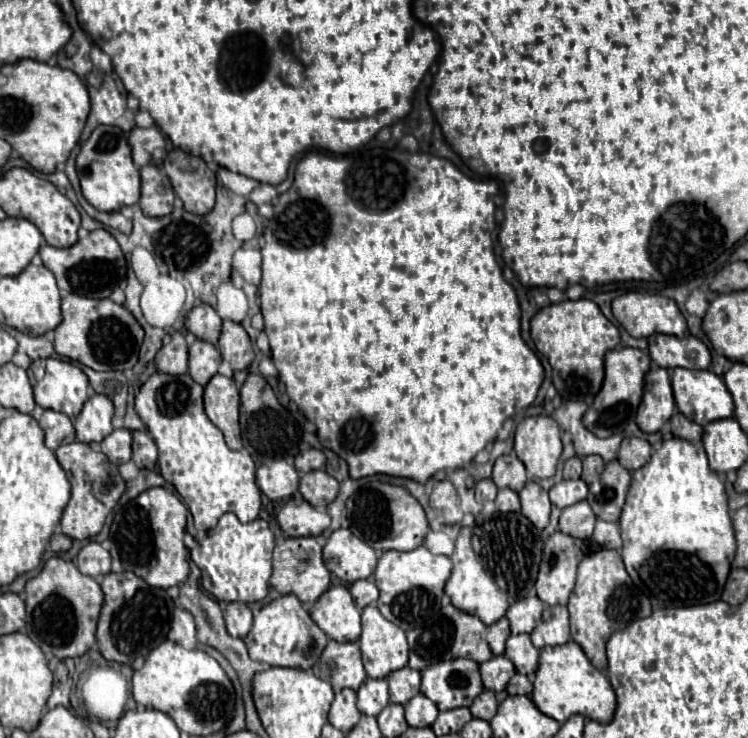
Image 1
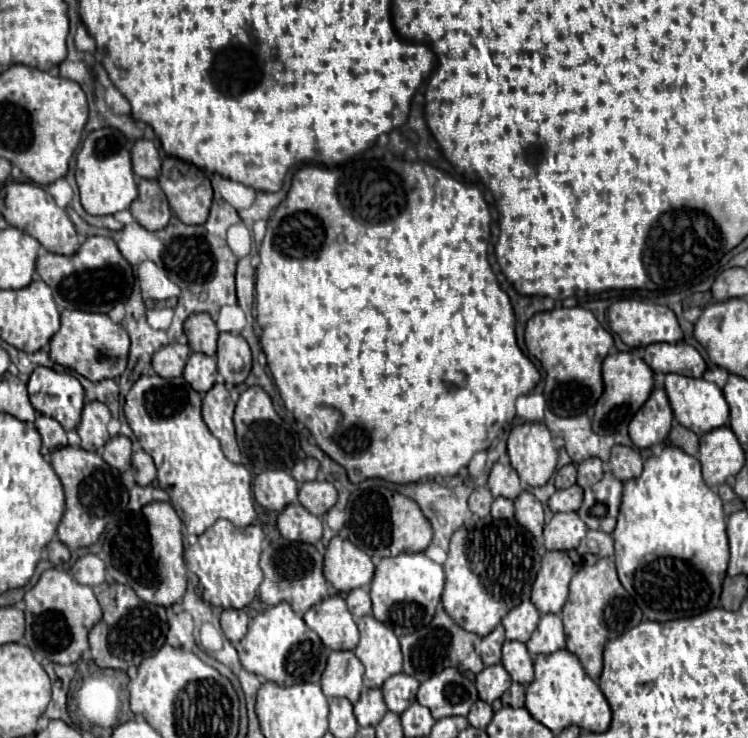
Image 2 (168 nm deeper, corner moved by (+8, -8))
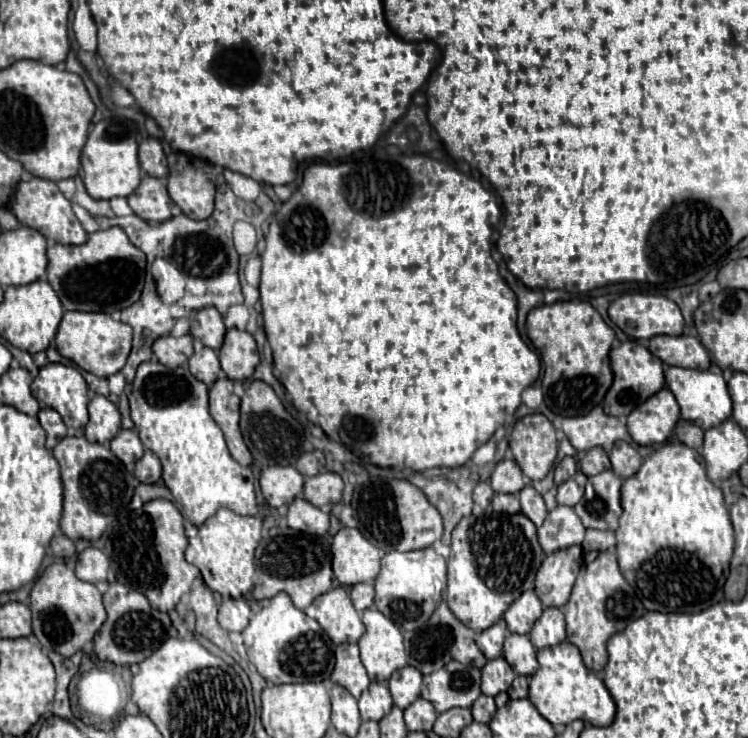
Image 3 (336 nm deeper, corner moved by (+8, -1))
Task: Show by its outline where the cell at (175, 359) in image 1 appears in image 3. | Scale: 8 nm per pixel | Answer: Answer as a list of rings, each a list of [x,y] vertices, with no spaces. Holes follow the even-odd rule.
[[[190,335],[158,337],[152,345],[152,351],[162,365],[182,367],[182,365],[188,363],[188,359],[192,355],[192,337]]]

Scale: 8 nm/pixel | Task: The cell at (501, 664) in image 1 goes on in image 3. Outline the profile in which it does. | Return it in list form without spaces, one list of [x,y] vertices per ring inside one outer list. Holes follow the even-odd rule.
[[[504,657],[492,659],[482,667],[482,693],[484,695],[498,695],[512,685],[514,671],[506,663]]]

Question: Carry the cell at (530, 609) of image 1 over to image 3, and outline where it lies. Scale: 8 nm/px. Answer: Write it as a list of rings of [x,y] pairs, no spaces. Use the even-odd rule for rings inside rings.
[[[526,591],[522,593],[504,613],[504,619],[508,623],[508,631],[510,633],[530,633],[532,625],[536,623],[536,619],[542,615],[542,603],[536,597],[534,591]]]

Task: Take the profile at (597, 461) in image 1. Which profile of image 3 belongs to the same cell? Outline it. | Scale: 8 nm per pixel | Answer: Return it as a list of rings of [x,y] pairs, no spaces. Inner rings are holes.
[[[594,447],[586,451],[586,455],[580,459],[580,471],[586,477],[594,477],[606,469],[610,469],[610,459],[602,447]]]

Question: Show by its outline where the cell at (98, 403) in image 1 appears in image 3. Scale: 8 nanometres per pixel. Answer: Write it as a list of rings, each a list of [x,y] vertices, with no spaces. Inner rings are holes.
[[[94,395],[94,399],[88,403],[88,413],[90,421],[84,427],[88,441],[104,445],[120,431],[120,413],[108,397]]]

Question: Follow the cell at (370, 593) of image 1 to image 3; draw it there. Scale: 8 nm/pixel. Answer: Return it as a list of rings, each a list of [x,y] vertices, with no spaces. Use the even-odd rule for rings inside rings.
[[[358,583],[350,589],[352,603],[358,611],[364,611],[374,605],[374,585],[372,583]]]

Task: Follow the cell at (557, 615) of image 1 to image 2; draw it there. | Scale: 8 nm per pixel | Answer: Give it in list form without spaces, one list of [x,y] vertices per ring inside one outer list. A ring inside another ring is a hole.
[[[542,614],[536,632],[526,642],[532,656],[552,654],[566,648],[566,636],[562,630],[562,618],[558,614]]]

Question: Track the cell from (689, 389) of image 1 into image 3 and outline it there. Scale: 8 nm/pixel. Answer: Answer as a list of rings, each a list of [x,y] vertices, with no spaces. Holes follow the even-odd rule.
[[[666,367],[664,377],[666,377],[666,387],[670,387],[670,391],[674,393],[676,401],[682,409],[682,419],[686,419],[694,425],[700,425],[700,429],[704,429],[704,431],[730,419],[732,399],[728,395],[726,381],[722,379],[720,373],[682,369],[682,367]]]

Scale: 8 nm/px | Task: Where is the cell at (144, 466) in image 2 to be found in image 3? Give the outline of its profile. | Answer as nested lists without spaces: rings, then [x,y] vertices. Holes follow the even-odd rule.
[[[146,451],[144,457],[140,461],[136,461],[136,477],[142,483],[156,483],[160,479],[160,475],[162,475],[162,467],[160,467],[156,453]]]

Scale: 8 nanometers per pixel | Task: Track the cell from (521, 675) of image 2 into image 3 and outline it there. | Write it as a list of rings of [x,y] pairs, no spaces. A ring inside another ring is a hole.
[[[510,633],[504,641],[504,659],[512,665],[516,675],[532,675],[538,669],[536,647],[530,643],[528,635]]]

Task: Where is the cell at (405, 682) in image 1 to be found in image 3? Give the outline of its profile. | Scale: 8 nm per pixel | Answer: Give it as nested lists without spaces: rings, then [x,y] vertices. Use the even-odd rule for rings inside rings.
[[[412,667],[398,669],[390,677],[390,693],[392,701],[396,707],[406,709],[410,703],[414,703],[420,697],[420,687],[422,687],[422,673]]]

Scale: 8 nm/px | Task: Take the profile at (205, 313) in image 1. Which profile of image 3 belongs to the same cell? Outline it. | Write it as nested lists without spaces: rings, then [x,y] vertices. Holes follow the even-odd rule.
[[[204,307],[192,317],[190,335],[210,349],[220,349],[224,341],[224,321],[214,307]]]

